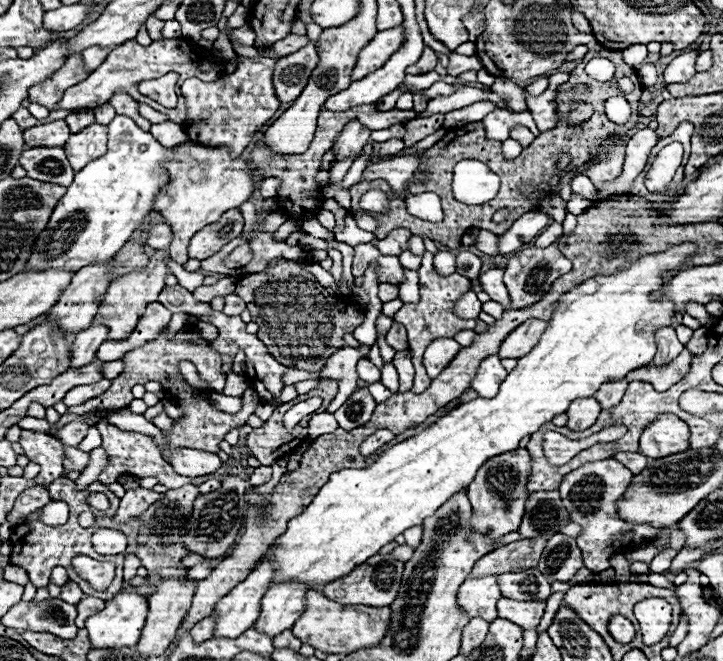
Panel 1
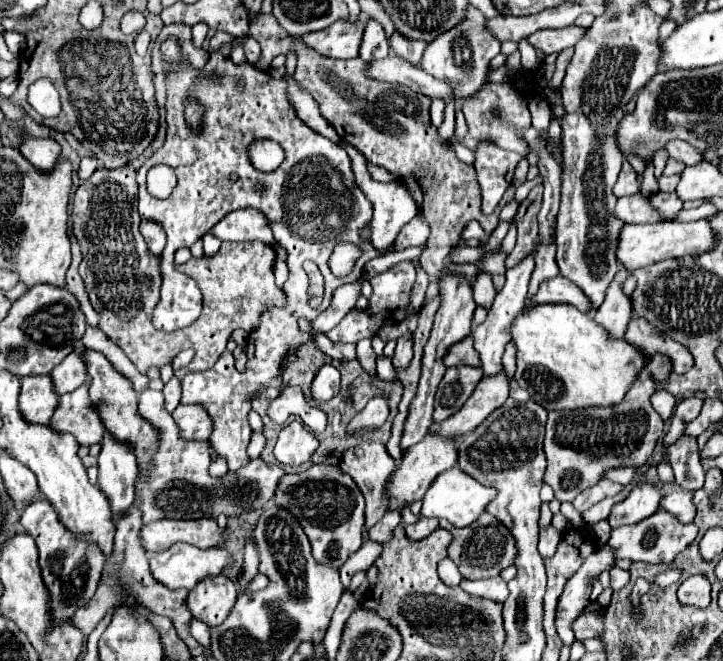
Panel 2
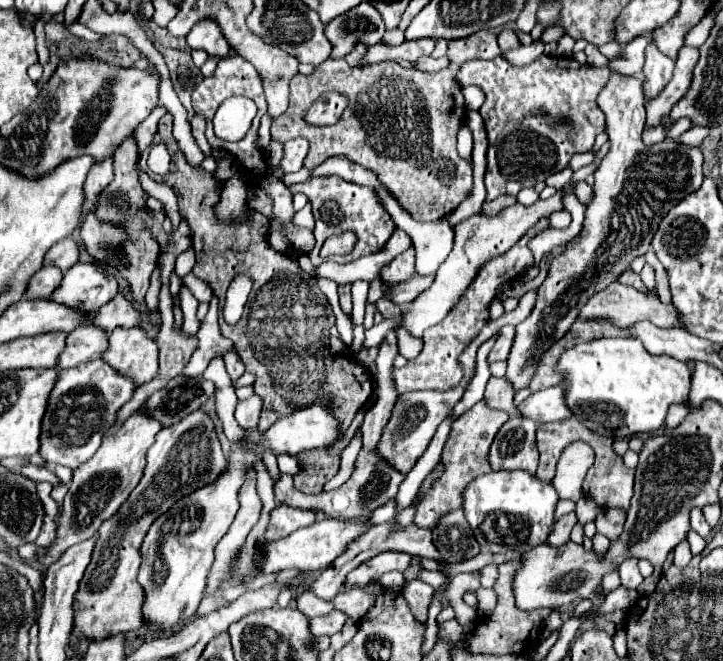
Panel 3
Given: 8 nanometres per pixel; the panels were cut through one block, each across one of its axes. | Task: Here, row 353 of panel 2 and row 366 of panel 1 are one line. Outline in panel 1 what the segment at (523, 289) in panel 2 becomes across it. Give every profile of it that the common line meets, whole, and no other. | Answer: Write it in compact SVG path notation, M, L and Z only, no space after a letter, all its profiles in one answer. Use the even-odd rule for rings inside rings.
M490 354L480 362L470 388L478 390L478 396L494 396L498 394L498 386L504 382L506 374L508 372L500 364L498 354Z

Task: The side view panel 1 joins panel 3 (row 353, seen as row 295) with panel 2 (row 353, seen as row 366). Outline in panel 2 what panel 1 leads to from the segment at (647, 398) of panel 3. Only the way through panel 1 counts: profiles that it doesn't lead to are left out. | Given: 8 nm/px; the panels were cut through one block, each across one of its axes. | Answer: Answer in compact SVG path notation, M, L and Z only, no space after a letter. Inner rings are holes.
M538 304L532 310L522 310L510 326L510 336L516 346L518 364L514 380L520 388L530 392L534 402L544 406L546 410L614 406L624 398L630 382L634 382L634 378L638 378L638 374L646 366L646 358L636 346L628 344L626 340L610 342L610 338L606 338L606 330L602 330L602 326L598 326L590 314L580 312L570 304Z

